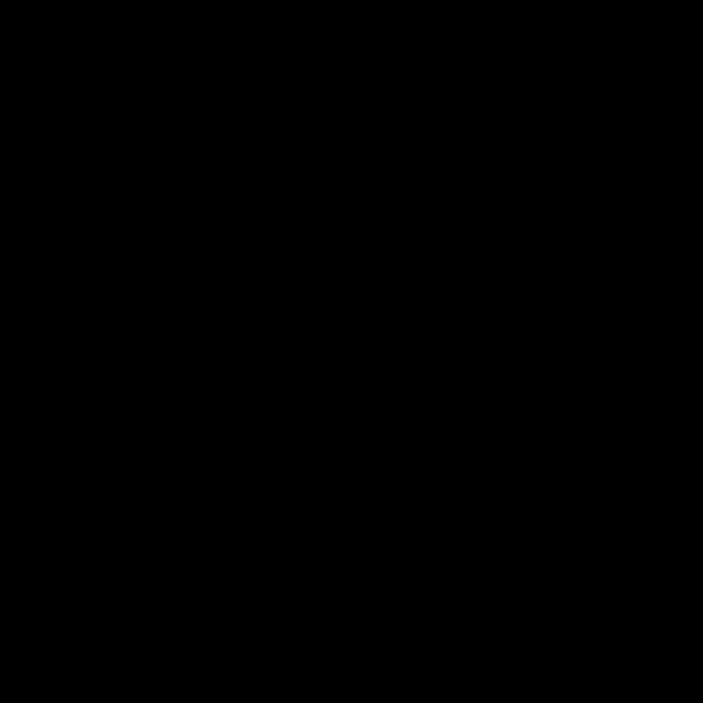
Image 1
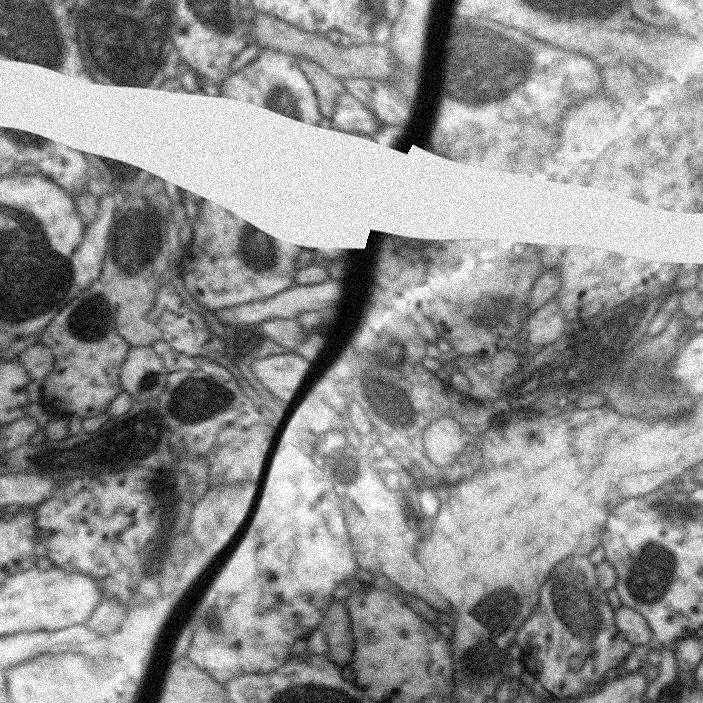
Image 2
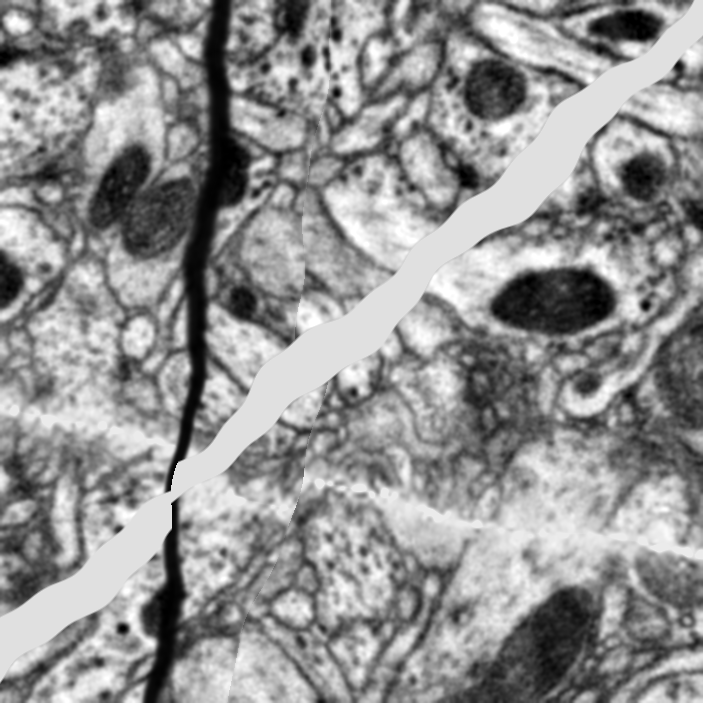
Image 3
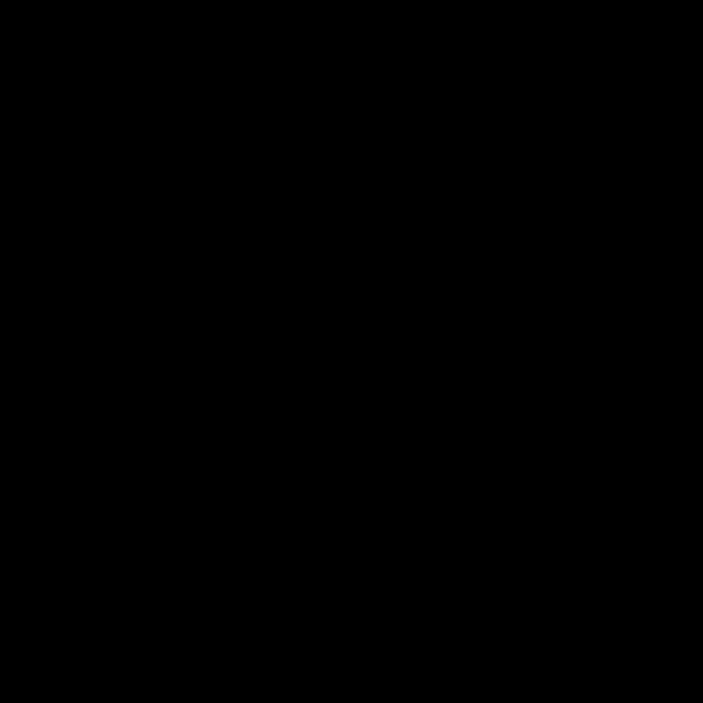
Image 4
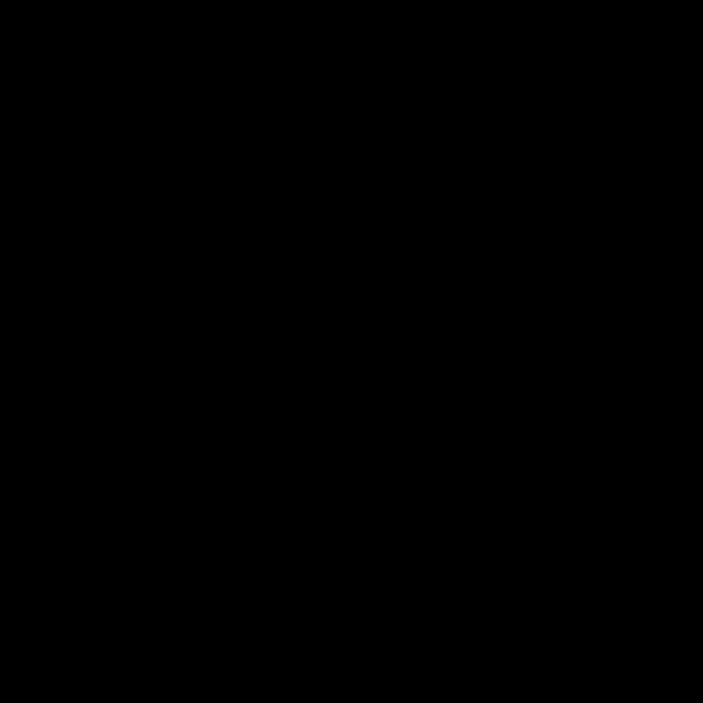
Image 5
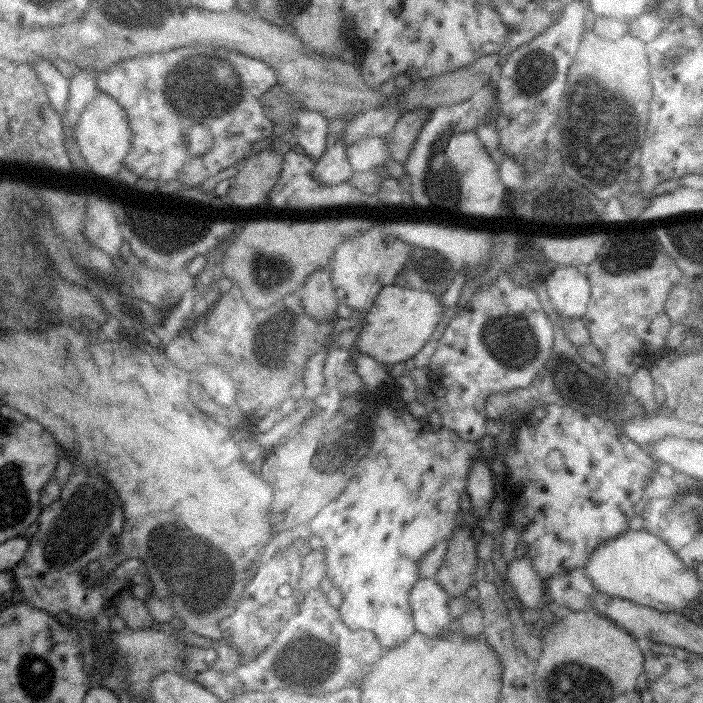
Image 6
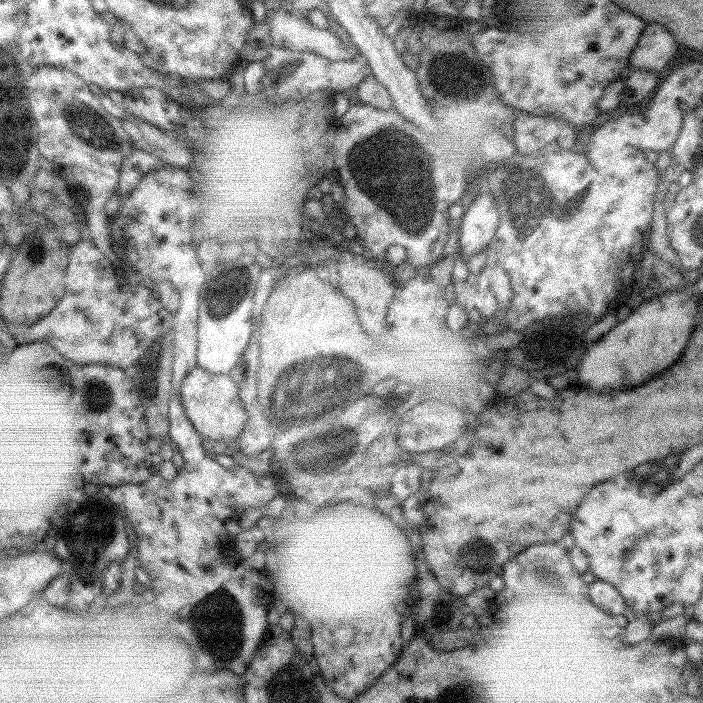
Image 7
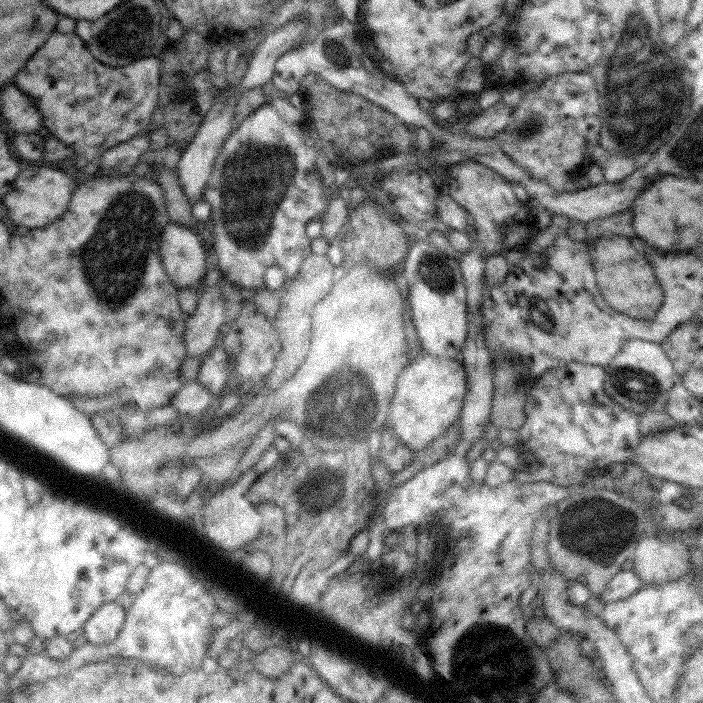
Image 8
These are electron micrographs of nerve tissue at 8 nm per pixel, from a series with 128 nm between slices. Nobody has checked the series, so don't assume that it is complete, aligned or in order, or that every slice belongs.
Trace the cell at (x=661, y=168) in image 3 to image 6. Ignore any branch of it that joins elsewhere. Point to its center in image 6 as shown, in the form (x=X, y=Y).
(x=101, y=132)

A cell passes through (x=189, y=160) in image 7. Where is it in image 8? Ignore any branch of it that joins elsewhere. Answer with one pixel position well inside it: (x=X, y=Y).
(x=490, y=121)

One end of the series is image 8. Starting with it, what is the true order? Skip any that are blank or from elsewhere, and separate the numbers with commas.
8, 7, 2, 6, 3

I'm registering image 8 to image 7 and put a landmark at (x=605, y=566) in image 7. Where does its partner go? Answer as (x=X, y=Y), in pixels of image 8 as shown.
(x=100, y=583)

